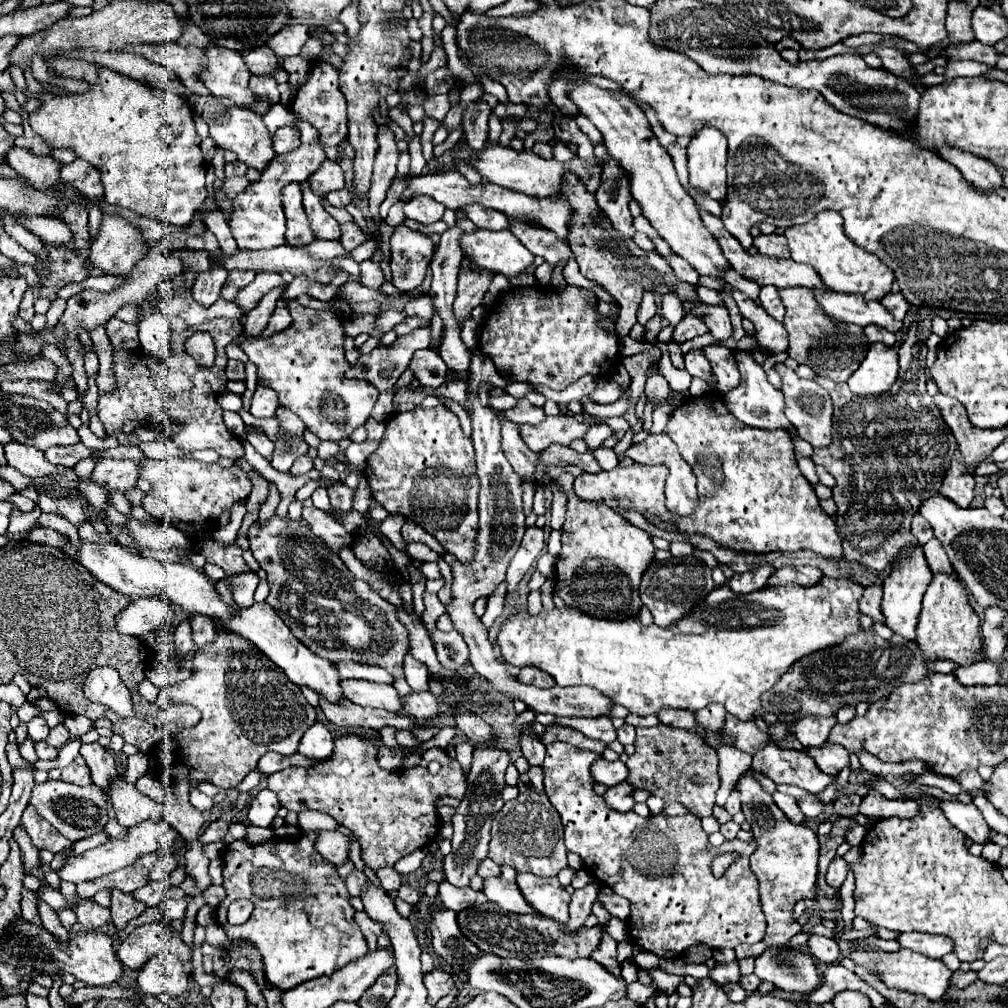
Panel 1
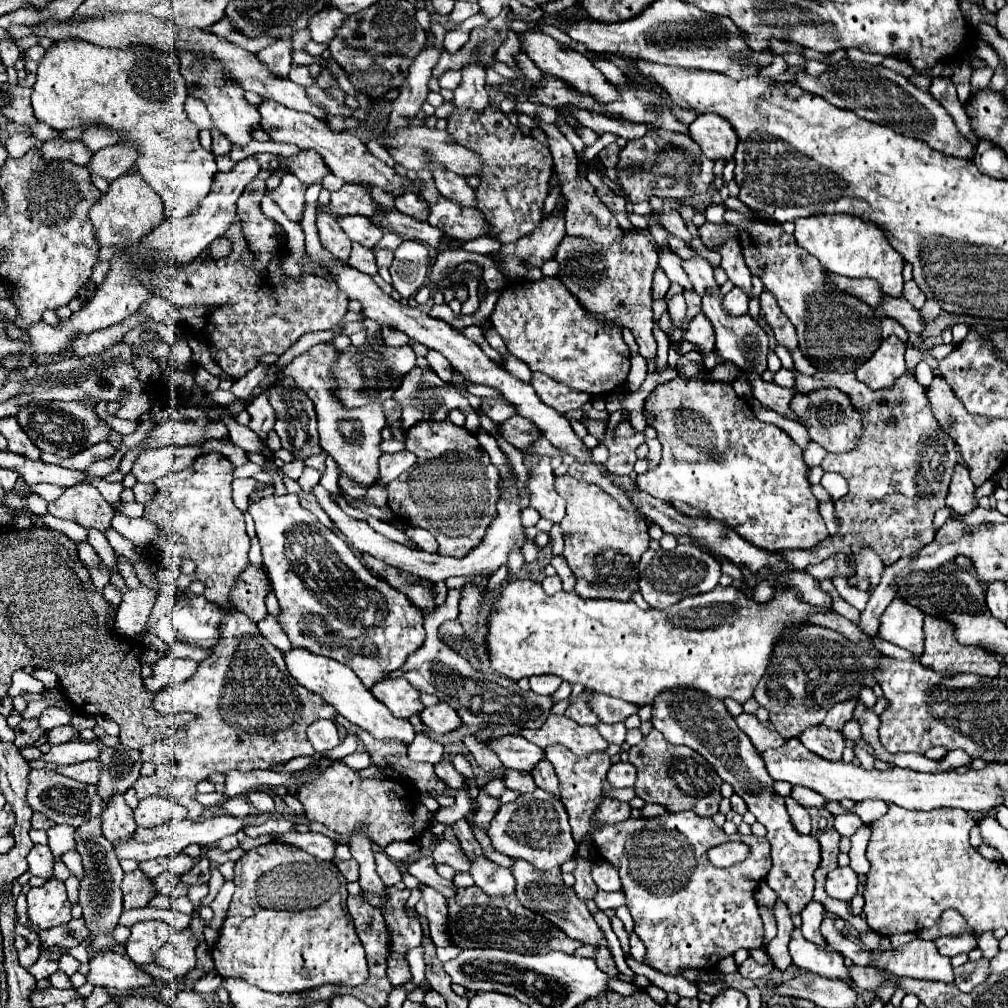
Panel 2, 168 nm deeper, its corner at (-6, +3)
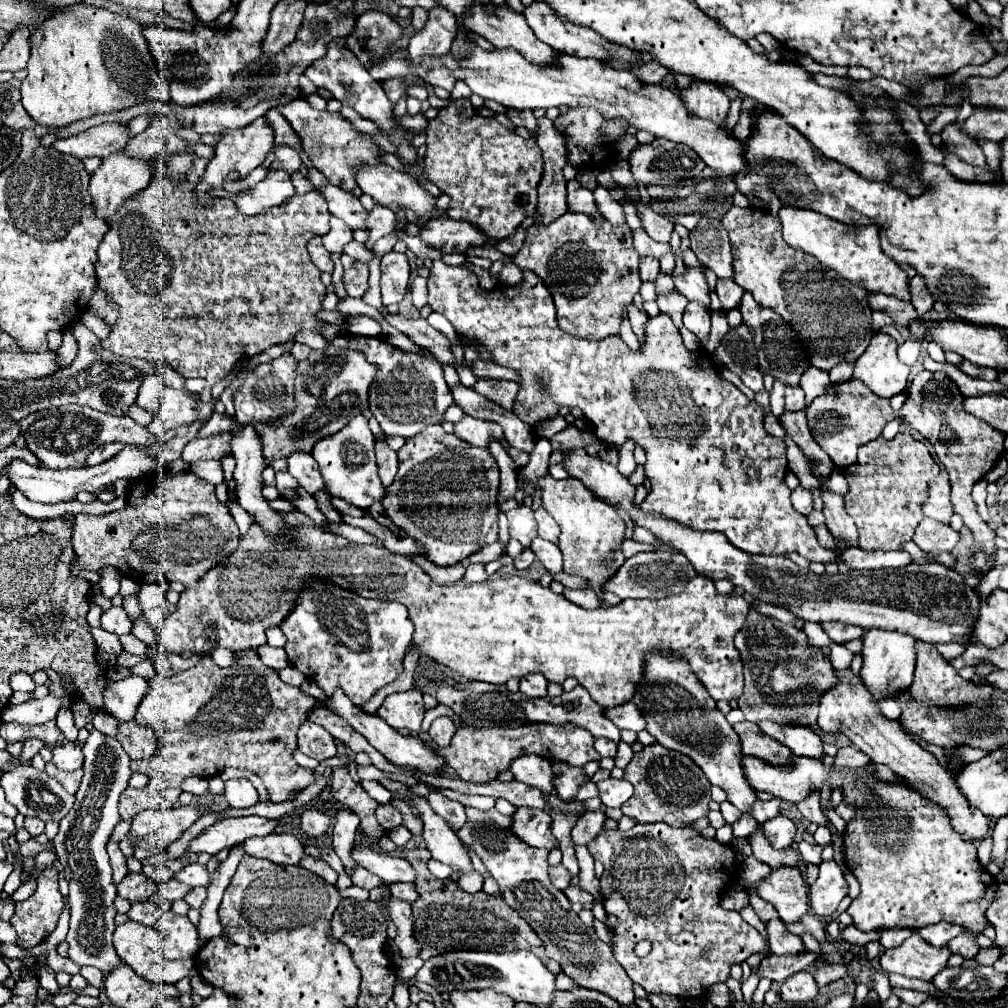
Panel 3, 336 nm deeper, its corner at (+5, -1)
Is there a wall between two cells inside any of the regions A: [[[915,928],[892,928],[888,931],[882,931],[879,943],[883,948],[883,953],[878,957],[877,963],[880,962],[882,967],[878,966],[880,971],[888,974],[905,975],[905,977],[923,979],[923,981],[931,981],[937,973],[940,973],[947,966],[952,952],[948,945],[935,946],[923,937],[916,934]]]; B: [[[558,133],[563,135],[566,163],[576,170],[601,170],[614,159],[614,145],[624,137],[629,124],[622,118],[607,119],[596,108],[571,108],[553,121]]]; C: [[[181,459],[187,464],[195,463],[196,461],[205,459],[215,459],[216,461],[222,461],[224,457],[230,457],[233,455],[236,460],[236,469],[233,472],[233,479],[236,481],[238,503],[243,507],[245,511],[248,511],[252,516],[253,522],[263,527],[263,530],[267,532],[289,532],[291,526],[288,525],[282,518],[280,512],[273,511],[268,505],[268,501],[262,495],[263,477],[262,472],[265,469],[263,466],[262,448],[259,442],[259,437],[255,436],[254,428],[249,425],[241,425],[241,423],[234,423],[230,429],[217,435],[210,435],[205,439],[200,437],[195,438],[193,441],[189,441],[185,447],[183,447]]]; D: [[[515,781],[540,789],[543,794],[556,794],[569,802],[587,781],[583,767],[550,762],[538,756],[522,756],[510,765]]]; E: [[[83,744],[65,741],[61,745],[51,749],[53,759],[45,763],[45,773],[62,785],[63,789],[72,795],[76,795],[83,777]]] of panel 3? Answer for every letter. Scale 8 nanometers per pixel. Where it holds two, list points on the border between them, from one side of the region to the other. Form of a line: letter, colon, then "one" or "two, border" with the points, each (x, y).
A: two, border (915, 933), (910, 934), (900, 944), (886, 948), (883, 951)
B: one
C: two, border (243, 426), (232, 439), (233, 454)
D: two, border (551, 762), (552, 771), (555, 774), (555, 793)
E: two, border (50, 762), (53, 762), (60, 769), (67, 771), (82, 768)

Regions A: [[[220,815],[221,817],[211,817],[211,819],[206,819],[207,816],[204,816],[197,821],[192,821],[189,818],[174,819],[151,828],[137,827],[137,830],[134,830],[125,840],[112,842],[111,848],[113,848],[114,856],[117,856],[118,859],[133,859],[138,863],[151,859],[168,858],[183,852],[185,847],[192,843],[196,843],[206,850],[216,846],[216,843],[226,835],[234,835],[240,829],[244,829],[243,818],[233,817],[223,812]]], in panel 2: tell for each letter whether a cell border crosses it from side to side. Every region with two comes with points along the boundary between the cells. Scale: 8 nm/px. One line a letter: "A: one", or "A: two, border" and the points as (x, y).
A: one

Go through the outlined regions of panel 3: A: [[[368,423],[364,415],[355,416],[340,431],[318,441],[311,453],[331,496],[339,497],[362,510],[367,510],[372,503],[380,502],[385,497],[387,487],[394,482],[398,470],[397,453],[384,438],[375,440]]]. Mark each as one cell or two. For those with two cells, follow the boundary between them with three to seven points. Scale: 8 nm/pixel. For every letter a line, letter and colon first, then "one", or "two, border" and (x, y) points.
A: two, border (375, 440), (374, 455), (378, 476), (386, 488)

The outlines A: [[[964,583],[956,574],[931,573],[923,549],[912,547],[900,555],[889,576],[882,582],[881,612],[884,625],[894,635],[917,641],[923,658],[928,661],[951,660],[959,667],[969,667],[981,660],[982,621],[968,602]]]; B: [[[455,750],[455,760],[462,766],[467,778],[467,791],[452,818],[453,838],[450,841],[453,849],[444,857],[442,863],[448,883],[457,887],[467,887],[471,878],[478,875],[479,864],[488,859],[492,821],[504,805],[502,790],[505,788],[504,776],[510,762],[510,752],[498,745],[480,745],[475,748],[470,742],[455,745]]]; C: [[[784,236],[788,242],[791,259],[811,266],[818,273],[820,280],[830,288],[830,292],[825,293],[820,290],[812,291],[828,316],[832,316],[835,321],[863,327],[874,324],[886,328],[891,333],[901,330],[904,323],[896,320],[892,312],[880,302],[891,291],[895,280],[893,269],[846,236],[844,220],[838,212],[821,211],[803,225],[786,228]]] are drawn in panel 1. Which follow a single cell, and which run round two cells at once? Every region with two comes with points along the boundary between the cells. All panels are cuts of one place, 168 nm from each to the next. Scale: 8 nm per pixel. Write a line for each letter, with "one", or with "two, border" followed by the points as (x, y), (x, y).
A: two, border (933, 575), (921, 598), (921, 606), (915, 628), (916, 640)
B: two, border (474, 747), (471, 752), (472, 761), (469, 765), (470, 770), (467, 778)
C: two, border (830, 291), (858, 293), (865, 299), (879, 301)

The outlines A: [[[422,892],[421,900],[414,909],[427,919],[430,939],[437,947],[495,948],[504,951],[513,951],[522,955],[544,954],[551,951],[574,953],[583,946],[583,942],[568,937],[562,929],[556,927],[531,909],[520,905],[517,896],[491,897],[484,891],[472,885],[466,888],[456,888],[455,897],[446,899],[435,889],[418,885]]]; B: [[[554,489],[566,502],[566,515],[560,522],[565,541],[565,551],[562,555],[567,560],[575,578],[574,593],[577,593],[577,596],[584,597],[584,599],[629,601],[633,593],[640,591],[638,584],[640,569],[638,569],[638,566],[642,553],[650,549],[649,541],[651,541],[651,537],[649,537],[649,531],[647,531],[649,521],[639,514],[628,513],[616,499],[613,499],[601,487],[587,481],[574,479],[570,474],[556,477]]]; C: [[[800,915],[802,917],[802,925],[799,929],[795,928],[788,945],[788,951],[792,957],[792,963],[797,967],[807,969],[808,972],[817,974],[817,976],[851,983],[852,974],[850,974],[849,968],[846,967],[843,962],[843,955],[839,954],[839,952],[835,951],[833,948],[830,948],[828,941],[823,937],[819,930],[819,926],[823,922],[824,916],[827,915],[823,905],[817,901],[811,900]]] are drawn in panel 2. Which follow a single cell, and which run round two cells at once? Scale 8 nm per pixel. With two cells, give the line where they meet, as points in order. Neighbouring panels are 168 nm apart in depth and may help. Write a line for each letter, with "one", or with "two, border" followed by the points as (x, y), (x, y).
A: two, border (448, 900), (447, 929), (454, 945)
B: one
C: two, border (800, 927), (802, 935), (818, 948), (829, 948)

